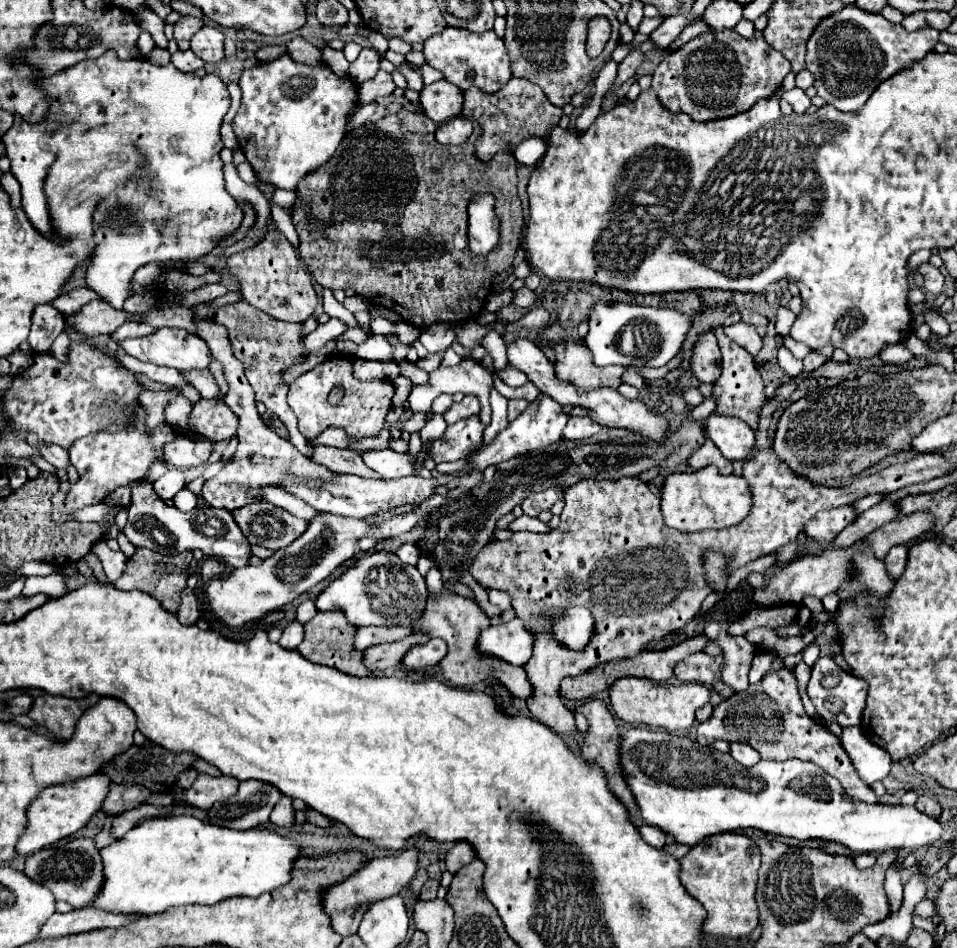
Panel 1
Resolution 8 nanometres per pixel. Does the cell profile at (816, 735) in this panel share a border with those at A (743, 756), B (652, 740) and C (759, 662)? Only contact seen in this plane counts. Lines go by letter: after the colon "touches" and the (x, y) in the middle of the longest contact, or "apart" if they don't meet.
A: touches (749, 745)
B: touches (823, 771)
C: touches (761, 678)

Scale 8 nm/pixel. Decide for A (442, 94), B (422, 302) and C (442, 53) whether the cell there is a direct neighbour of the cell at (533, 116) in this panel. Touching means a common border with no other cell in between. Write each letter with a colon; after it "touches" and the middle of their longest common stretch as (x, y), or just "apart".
A: touches (462, 103)
B: touches (474, 147)
C: touches (487, 91)

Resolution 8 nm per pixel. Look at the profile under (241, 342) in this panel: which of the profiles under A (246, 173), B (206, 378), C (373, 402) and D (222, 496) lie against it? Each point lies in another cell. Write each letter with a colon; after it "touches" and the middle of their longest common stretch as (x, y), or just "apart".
A: apart
B: apart
C: touches (295, 415)
D: touches (237, 359)

